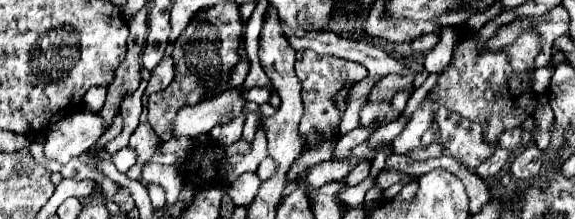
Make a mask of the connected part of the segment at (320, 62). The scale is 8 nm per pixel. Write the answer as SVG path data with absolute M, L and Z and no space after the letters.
M308 50L306 58L302 58L300 64L296 64L296 76L302 82L302 98L306 102L306 110L300 122L302 140L306 142L306 146L312 146L312 148L322 146L326 142L332 142L332 144L338 142L342 138L340 134L342 114L338 112L338 104L334 102L334 98L346 84L366 78L366 68L356 62L348 62L334 56L320 56Z

